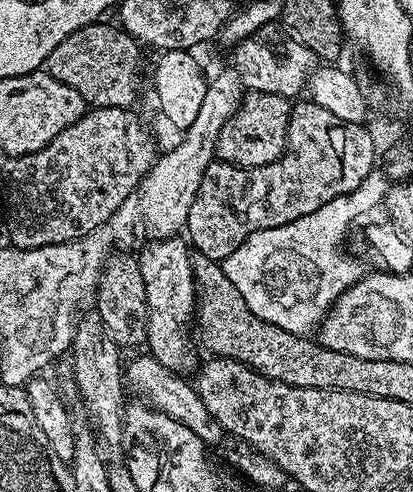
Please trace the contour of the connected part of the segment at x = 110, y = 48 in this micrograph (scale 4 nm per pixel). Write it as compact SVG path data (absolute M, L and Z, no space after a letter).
M97 21L76 32L70 33L61 44L50 53L46 70L62 85L70 85L77 93L82 93L85 104L95 107L114 106L131 108L140 87L141 44L125 33L119 25Z

